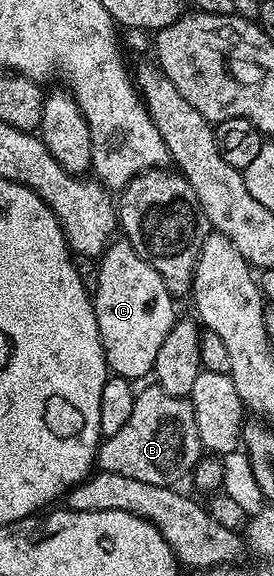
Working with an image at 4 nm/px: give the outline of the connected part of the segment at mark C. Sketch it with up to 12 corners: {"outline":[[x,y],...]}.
{"outline":[[127,240],[99,257],[104,361],[139,382],[178,319]]}

